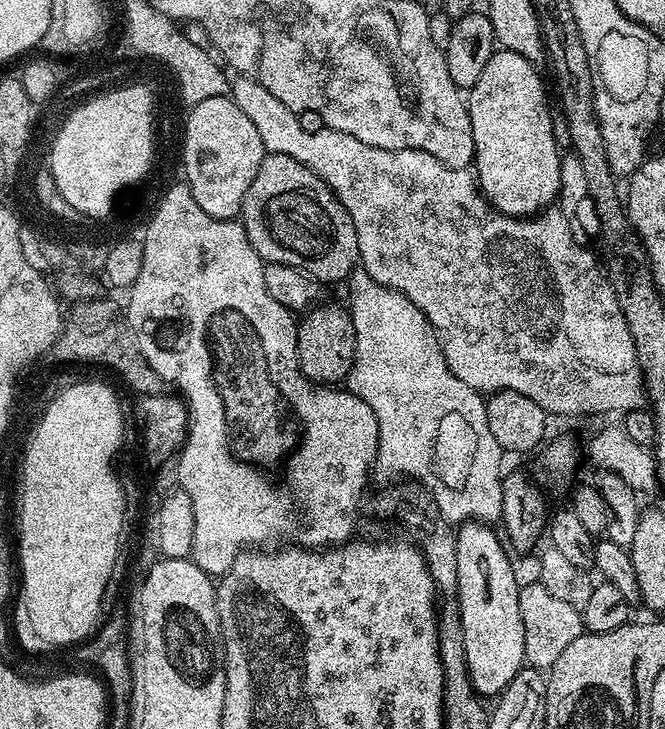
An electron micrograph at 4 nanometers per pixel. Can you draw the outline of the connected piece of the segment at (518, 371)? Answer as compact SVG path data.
M237 75L230 84L232 100L250 118L250 123L262 137L265 153L286 154L286 158L294 158L294 162L302 162L319 178L334 195L336 200L350 214L350 222L354 222L354 230L358 234L358 250L360 251L359 267L370 274L374 282L400 292L430 322L440 340L440 349L446 358L446 366L458 382L466 382L470 390L481 394L514 390L518 394L526 394L542 410L556 416L600 416L603 412L636 412L646 404L646 393L643 374L640 372L638 355L635 354L634 338L623 317L622 309L612 289L611 282L605 275L601 261L588 248L583 248L576 241L573 225L559 210L545 210L537 215L521 218L519 216L503 216L500 212L490 210L490 205L481 195L475 175L469 169L454 170L438 158L426 154L422 150L378 150L374 146L366 146L366 142L358 142L358 138L350 138L350 134L342 134L338 130L324 127L318 134L310 134L310 130L302 130L299 115L290 110L279 98L274 98L266 86L249 76Z

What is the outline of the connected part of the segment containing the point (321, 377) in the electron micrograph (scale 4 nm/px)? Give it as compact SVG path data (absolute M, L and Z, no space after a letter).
M321 302L299 317L296 326L298 362L309 380L325 386L336 386L347 381L356 353L356 335L352 317L336 304Z

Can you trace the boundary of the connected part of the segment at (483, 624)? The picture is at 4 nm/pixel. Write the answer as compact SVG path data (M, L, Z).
M464 522L456 528L458 586L455 597L460 604L468 673L481 698L499 697L526 664L526 630L522 626L522 610L518 610L522 584L516 581L505 541L498 532L496 537L492 528L495 527L484 522Z

